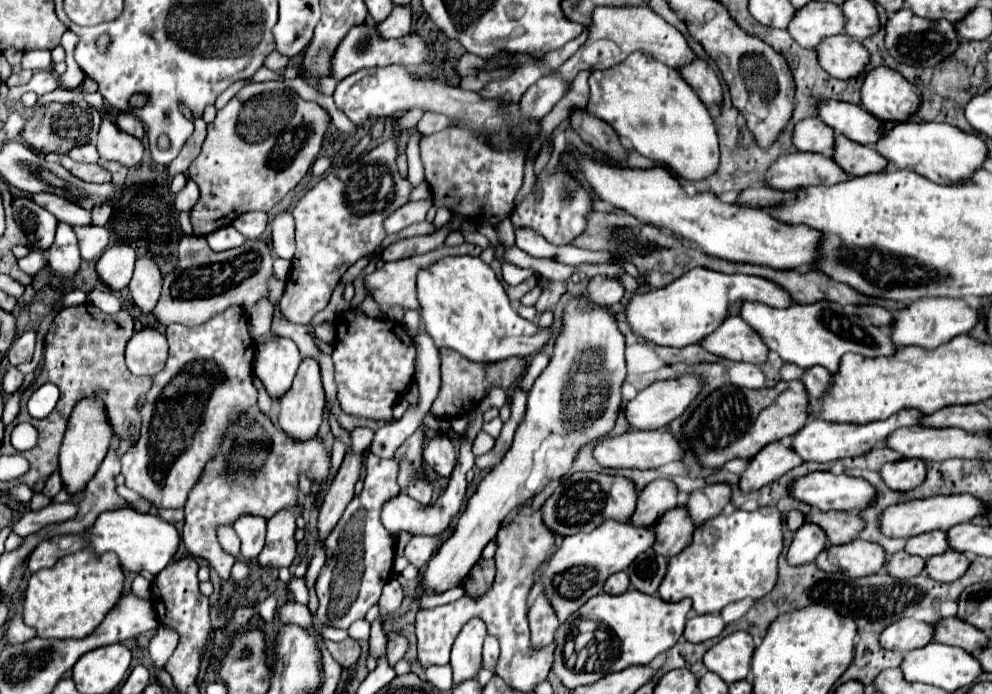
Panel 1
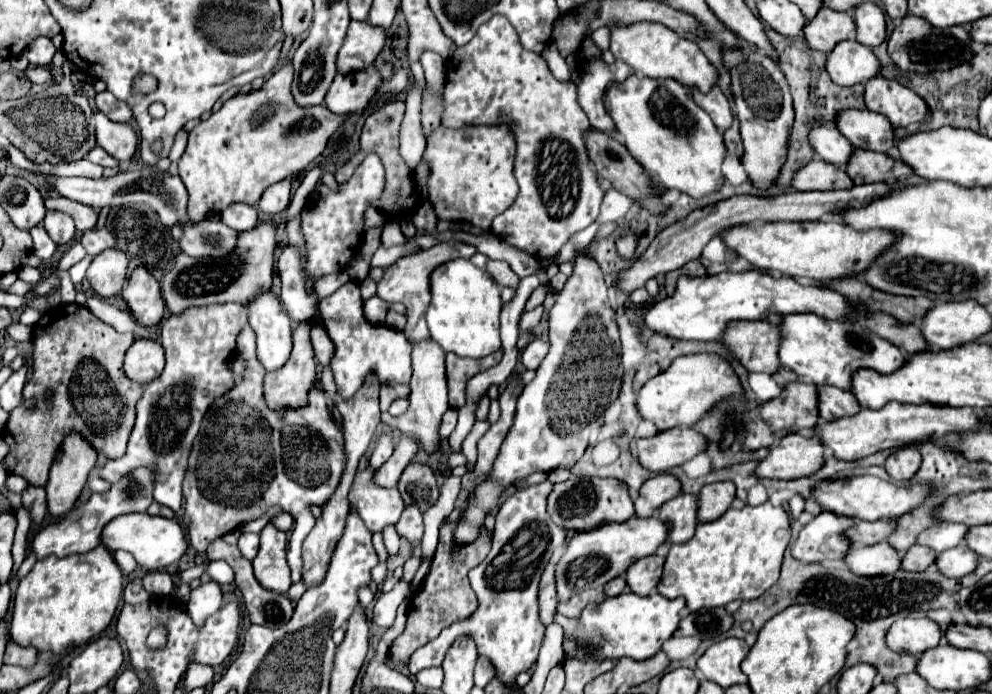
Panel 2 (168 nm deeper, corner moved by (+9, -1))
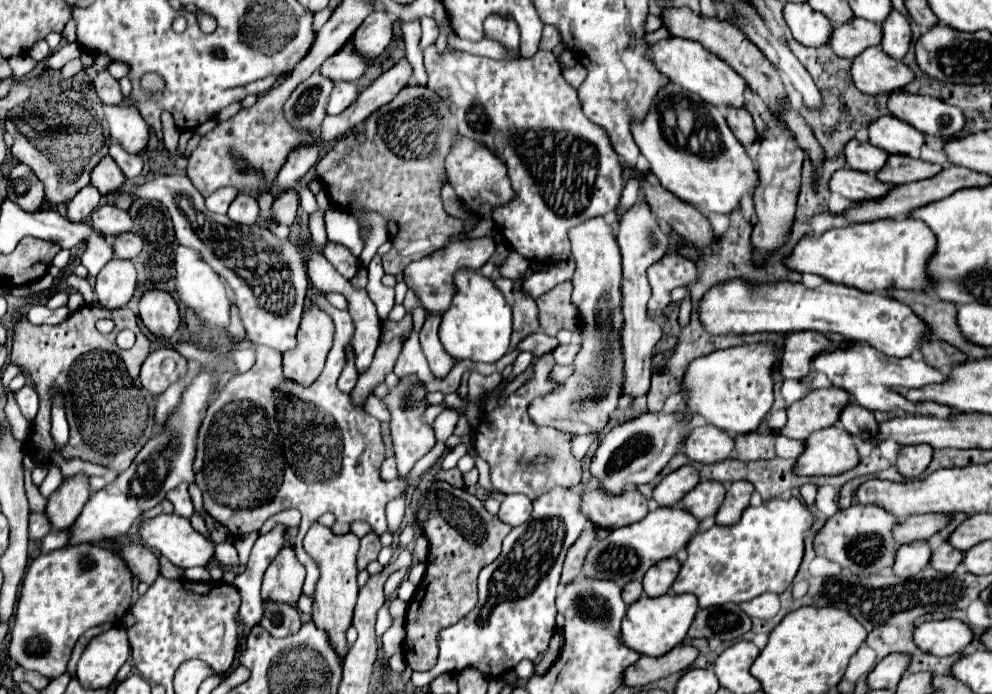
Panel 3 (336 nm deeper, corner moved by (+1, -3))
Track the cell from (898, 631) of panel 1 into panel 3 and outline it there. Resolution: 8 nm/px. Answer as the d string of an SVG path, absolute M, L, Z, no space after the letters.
M962 620L926 622L914 630L914 642L920 650L936 656L952 656L962 652L974 638L972 628Z

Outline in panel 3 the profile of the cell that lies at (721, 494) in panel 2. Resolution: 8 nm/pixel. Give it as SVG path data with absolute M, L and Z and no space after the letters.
M734 482L728 486L726 498L716 514L716 524L736 524L742 516L742 512L748 508L750 504L750 496L754 492L754 486L750 482Z

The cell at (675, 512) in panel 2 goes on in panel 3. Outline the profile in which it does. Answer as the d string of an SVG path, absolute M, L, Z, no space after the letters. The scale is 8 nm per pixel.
M702 480L694 490L688 492L684 498L684 508L692 512L698 520L704 520L706 516L714 516L724 500L726 486L710 480Z

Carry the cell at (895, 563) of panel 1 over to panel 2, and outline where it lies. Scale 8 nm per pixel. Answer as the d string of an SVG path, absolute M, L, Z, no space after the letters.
M910 546L902 556L902 568L910 572L924 572L936 560L936 552L924 546Z

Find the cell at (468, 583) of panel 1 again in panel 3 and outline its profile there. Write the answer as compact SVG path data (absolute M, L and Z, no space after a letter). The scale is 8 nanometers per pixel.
M436 482L430 492L430 518L422 532L430 542L426 560L426 574L418 584L412 602L406 612L406 640L404 656L412 670L430 670L438 656L438 632L464 618L478 602L476 580L480 570L494 562L502 552L502 540L510 532L510 524L502 522L496 514L484 508L484 502L472 496L464 488L450 486L448 482Z

